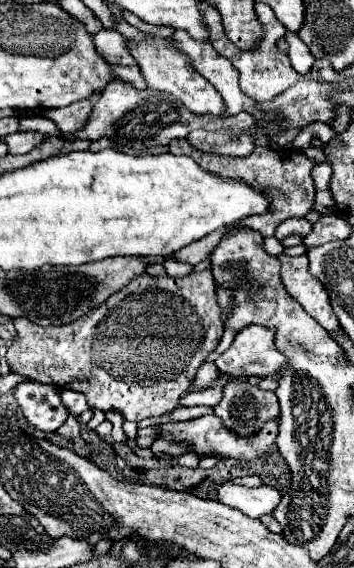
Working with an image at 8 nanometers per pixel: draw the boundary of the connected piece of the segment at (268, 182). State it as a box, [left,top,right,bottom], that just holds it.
[168,139,314,237]

